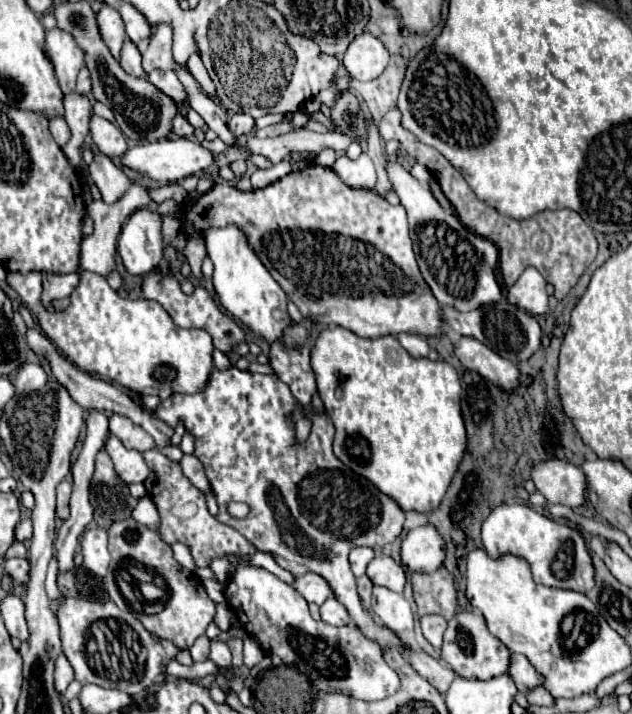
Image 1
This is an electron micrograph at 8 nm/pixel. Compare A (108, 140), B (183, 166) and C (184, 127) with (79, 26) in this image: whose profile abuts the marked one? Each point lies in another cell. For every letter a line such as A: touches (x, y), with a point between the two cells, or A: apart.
A: touches (121, 131)
B: touches (154, 141)
C: touches (172, 123)

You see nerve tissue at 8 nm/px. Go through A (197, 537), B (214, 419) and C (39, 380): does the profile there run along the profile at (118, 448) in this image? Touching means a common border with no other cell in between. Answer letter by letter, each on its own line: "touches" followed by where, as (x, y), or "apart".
A: touches (146, 466)
B: apart
C: apart

